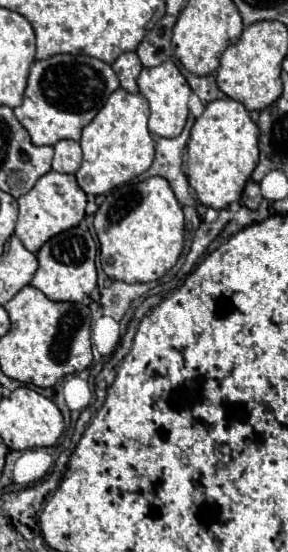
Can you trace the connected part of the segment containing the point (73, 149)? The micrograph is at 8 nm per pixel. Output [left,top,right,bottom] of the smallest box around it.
[53,141,81,173]

